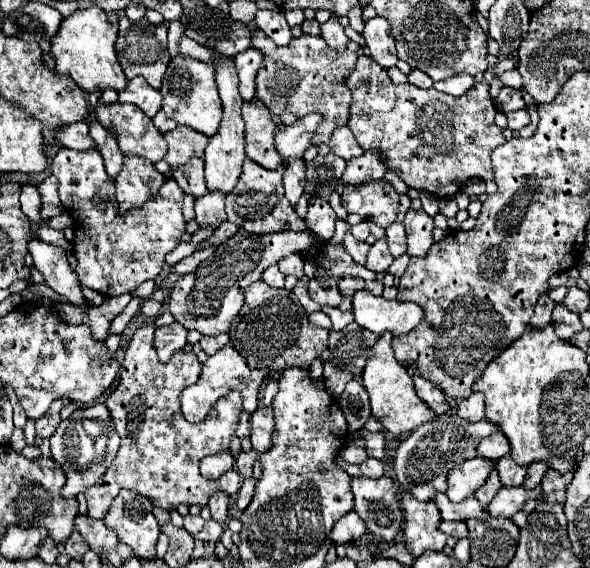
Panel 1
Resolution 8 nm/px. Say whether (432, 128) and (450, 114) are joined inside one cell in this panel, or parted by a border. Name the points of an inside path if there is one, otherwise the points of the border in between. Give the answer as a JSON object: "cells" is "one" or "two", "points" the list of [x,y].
{"cells":"one","points":[[439,122]]}

